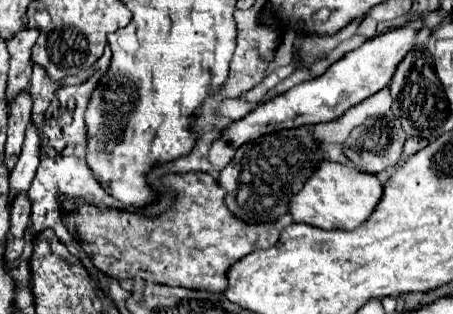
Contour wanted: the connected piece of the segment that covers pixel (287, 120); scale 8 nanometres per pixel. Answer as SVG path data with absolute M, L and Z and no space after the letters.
M422 20L412 22L410 26L396 28L390 32L384 32L368 42L364 42L360 48L348 52L340 60L336 60L322 76L302 82L294 86L292 90L258 104L246 118L236 120L230 124L222 136L230 138L232 146L242 146L250 140L256 140L264 134L272 134L278 130L290 130L298 126L312 126L320 122L330 122L340 118L348 108L362 104L366 98L376 94L378 90L386 88L396 72L396 66L402 62L402 58L408 54L408 50L414 46L414 38L418 34L418 28L422 26Z

